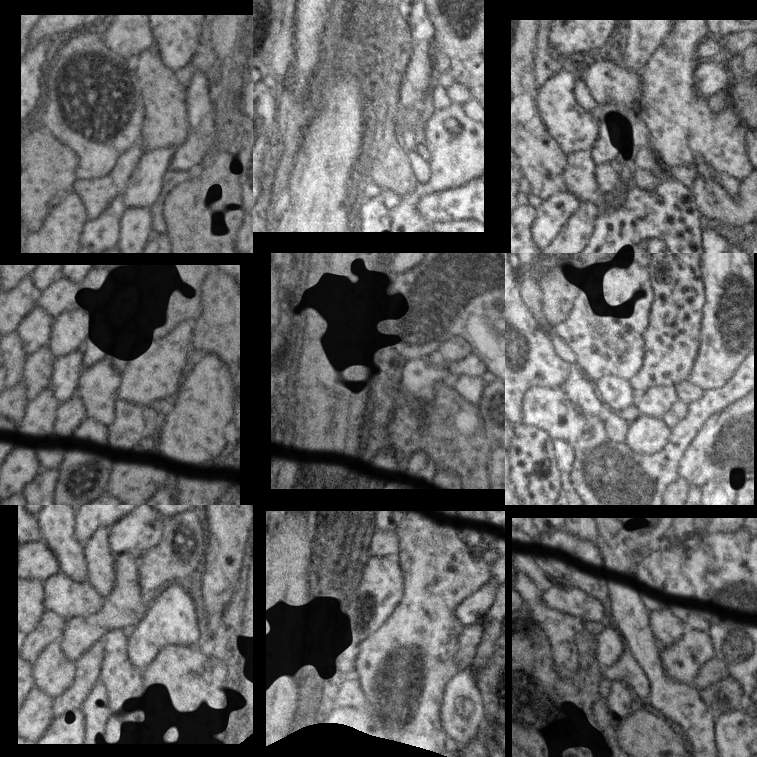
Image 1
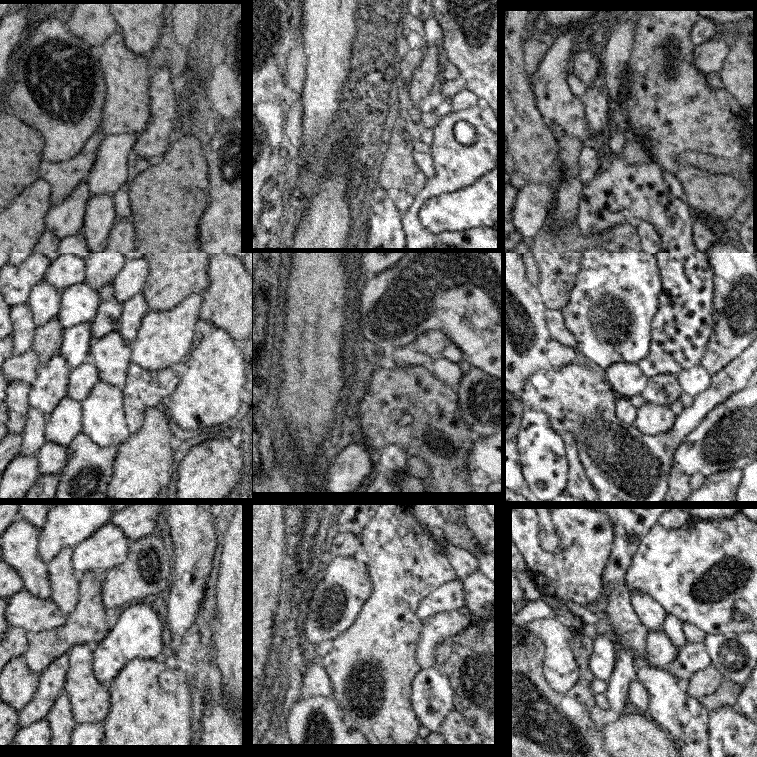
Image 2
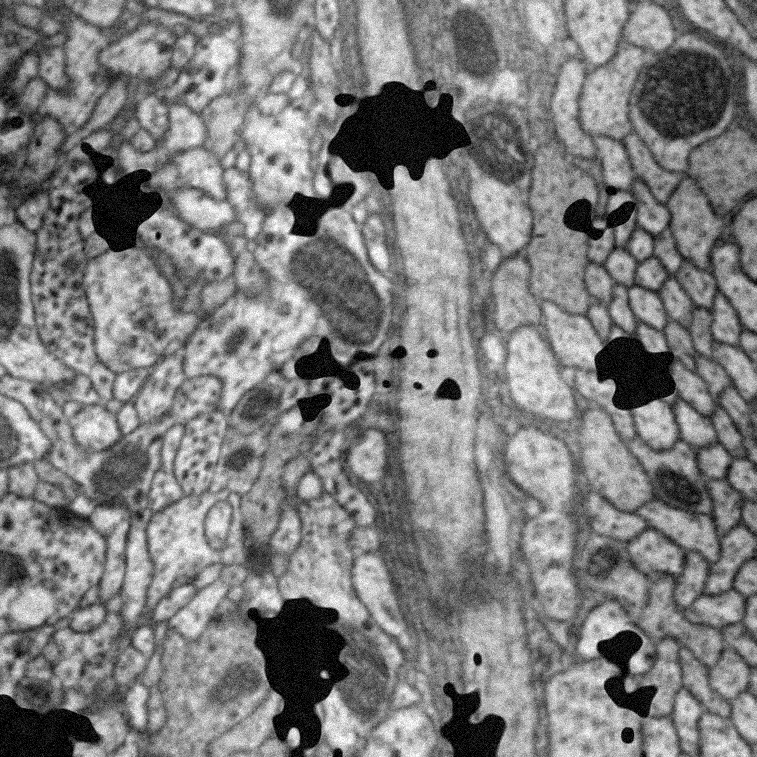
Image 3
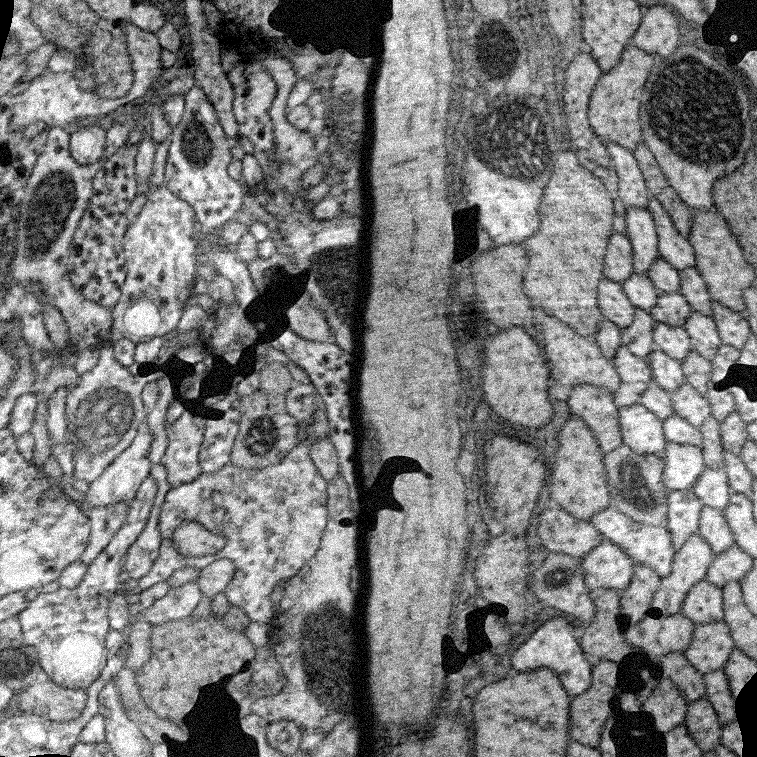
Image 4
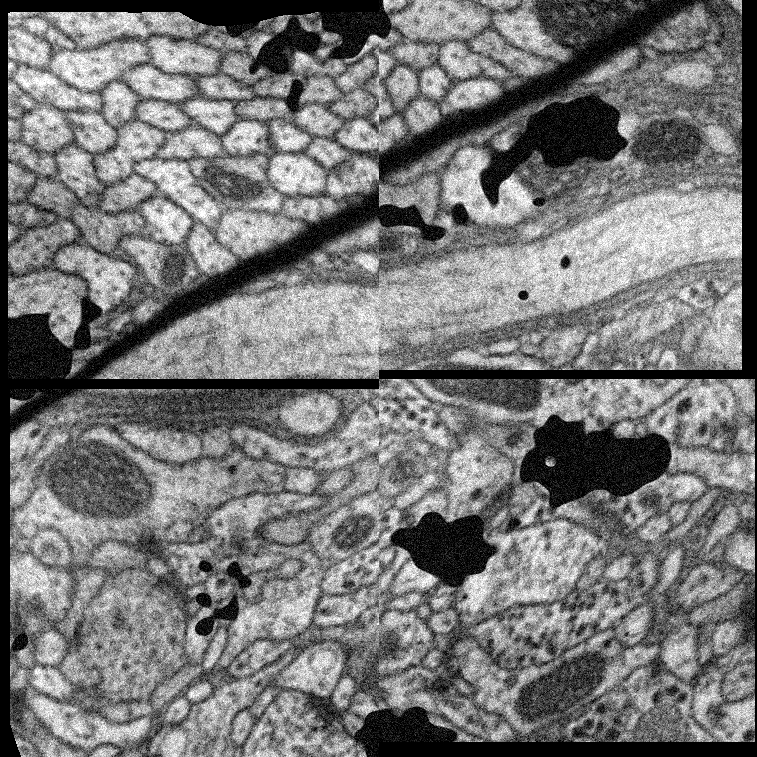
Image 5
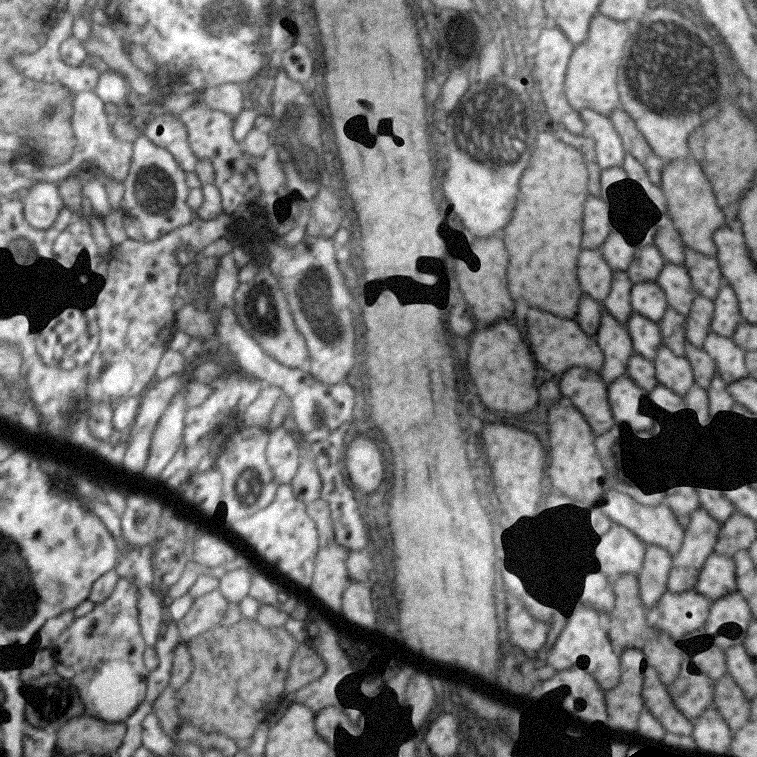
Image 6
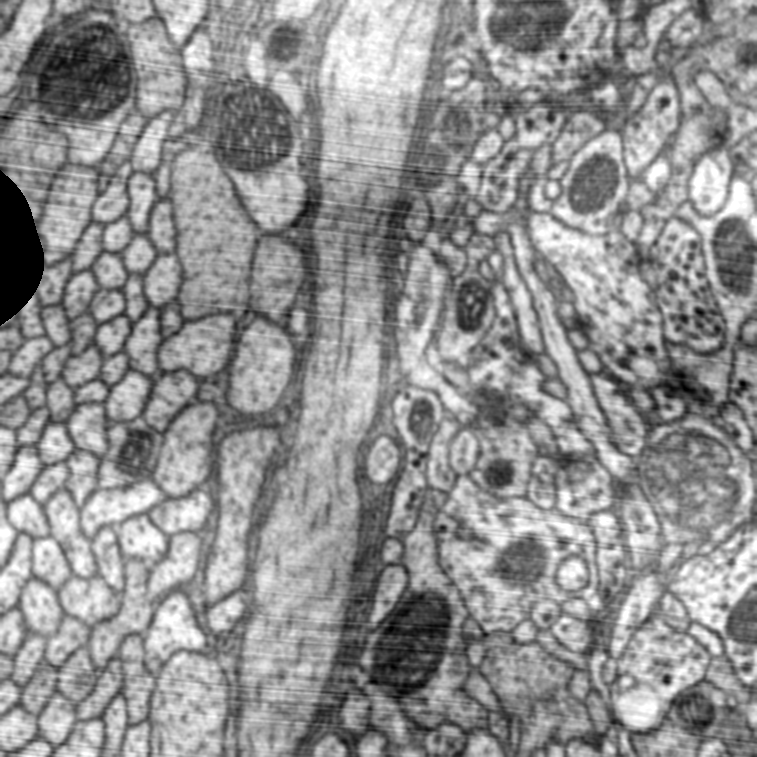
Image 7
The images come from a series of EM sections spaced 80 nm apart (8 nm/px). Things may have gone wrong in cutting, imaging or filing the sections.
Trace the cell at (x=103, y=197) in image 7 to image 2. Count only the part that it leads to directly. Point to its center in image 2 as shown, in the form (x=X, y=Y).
(x=64, y=219)

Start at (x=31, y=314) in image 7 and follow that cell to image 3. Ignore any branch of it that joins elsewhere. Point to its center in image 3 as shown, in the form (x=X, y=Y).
(x=727, y=324)

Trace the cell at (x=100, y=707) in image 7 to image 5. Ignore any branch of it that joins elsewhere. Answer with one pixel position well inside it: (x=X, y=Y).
(x=25, y=214)

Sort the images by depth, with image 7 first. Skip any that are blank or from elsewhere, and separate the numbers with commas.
7, 6, 4, 5, 3, 1, 2

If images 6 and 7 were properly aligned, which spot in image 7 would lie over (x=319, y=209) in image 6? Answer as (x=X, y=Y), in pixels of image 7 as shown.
(x=421, y=211)

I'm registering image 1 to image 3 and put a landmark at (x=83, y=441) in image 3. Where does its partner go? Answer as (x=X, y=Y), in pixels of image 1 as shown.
(x=658, y=451)

